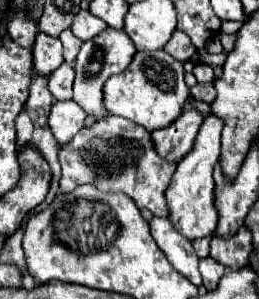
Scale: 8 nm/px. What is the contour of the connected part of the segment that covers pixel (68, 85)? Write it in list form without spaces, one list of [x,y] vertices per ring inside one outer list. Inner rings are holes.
[[[62,63],[48,79],[48,89],[56,101],[72,99],[72,81],[74,81],[74,67]]]

